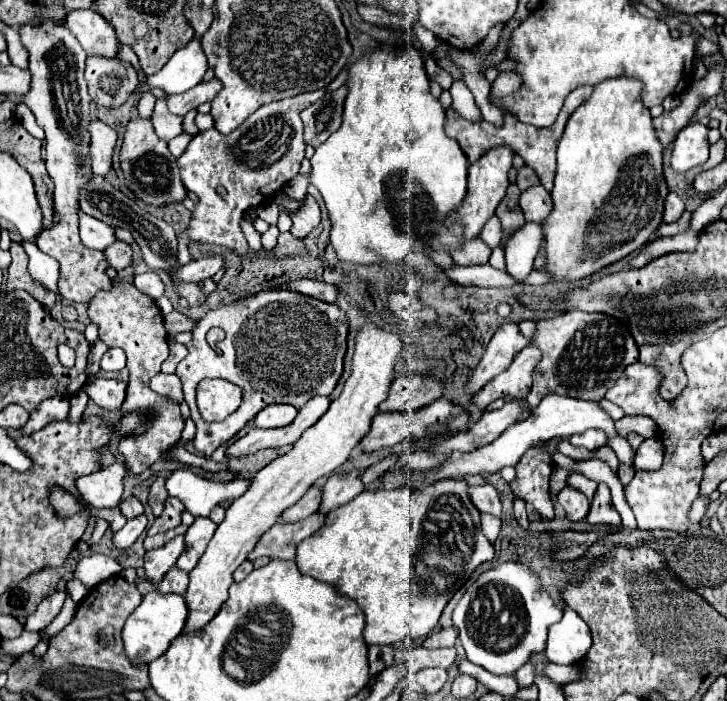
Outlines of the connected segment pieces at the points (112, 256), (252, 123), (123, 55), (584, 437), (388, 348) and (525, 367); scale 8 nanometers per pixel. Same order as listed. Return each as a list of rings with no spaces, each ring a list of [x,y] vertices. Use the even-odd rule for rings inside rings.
[[[121,240],[115,242],[111,248],[107,248],[105,256],[107,256],[107,262],[111,264],[111,268],[115,268],[115,270],[123,270],[133,264],[133,248]]]
[[[325,90],[305,92],[295,98],[271,102],[259,108],[231,134],[221,134],[213,128],[193,136],[183,156],[177,158],[183,186],[199,198],[191,212],[189,226],[177,234],[177,258],[181,264],[194,260],[187,246],[189,242],[223,246],[229,252],[235,252],[237,256],[249,254],[251,248],[241,230],[241,218],[249,208],[259,206],[265,198],[283,190],[283,186],[299,174],[301,160],[305,158],[303,122],[299,114],[303,108],[311,106],[323,94]],[[217,186],[227,188],[227,198],[221,198],[217,194]]]
[[[120,43],[117,59],[131,63],[138,74],[139,82],[144,84],[147,82],[147,76],[139,64],[138,57],[129,46]]]
[[[589,428],[589,430],[581,432],[581,434],[573,434],[573,436],[569,438],[569,442],[571,442],[573,446],[583,446],[583,448],[587,448],[587,450],[595,450],[595,448],[605,446],[607,436],[605,436],[603,430]]]
[[[371,320],[363,324],[363,328],[357,332],[351,376],[347,378],[341,396],[331,402],[329,410],[319,418],[315,426],[303,432],[291,452],[279,456],[255,474],[249,490],[231,502],[225,520],[219,524],[199,564],[189,572],[191,580],[185,594],[189,618],[185,632],[201,630],[219,612],[221,604],[227,600],[227,590],[233,584],[233,572],[243,560],[247,560],[249,552],[255,548],[261,536],[279,520],[283,510],[299,502],[299,498],[305,496],[305,492],[317,478],[337,470],[349,458],[351,450],[359,446],[363,436],[371,430],[371,422],[379,412],[379,404],[389,396],[391,382],[397,376],[395,366],[401,360],[403,350],[405,342],[399,332],[383,330]]]
[[[529,344],[527,348],[523,348],[523,352],[519,352],[519,356],[511,362],[511,366],[499,376],[495,376],[483,390],[479,390],[473,396],[473,400],[479,404],[479,408],[485,408],[497,398],[507,396],[525,398],[527,392],[531,390],[531,374],[539,364],[539,360],[541,360],[539,348]]]

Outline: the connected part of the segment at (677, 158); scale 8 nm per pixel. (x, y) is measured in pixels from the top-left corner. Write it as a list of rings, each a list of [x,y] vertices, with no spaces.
[[[691,122],[687,124],[675,140],[673,146],[673,156],[671,156],[671,166],[677,172],[687,172],[689,168],[703,164],[709,156],[709,126]]]

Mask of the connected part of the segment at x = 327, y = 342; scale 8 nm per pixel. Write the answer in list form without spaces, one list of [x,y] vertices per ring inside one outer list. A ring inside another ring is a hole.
[[[269,290],[269,292],[259,292],[245,302],[233,302],[227,306],[219,306],[217,310],[207,312],[199,324],[193,328],[193,340],[187,346],[189,354],[179,362],[177,366],[177,376],[183,382],[183,396],[191,408],[191,418],[197,426],[193,446],[199,450],[203,456],[211,456],[221,444],[229,442],[249,420],[257,416],[257,412],[269,404],[291,404],[295,408],[305,406],[313,396],[329,396],[343,372],[343,356],[347,352],[347,322],[345,314],[337,304],[327,304],[317,298],[299,294],[299,292],[289,292],[289,290]],[[219,326],[225,330],[225,348],[223,354],[219,356],[205,340],[207,332]],[[203,378],[227,378],[233,380],[243,390],[243,404],[227,416],[219,424],[209,424],[201,418],[195,402],[195,388]]]

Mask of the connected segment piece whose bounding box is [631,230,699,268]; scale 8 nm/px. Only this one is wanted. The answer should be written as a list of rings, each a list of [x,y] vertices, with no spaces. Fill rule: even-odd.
[[[687,230],[687,232],[679,232],[675,236],[657,238],[637,258],[633,258],[631,266],[641,268],[641,266],[649,264],[651,260],[665,256],[665,254],[671,254],[671,252],[693,252],[697,248],[697,244],[699,244],[699,232],[697,230]]]

